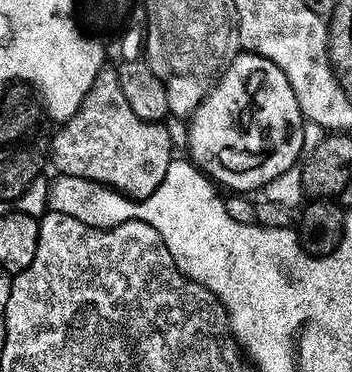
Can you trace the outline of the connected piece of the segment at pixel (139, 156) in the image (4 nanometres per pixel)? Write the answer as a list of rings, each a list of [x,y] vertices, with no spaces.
[[[113,65],[102,66],[83,105],[79,105],[75,117],[60,124],[56,130],[57,136],[51,139],[51,163],[52,166],[54,163],[58,167],[56,170],[60,174],[90,179],[136,200],[145,199],[151,193],[155,193],[155,189],[159,189],[161,177],[165,174],[167,165],[175,158],[173,139],[169,136],[165,125],[148,123],[135,117],[131,105],[127,105],[127,97],[123,97],[123,89],[119,87],[117,68]]]

